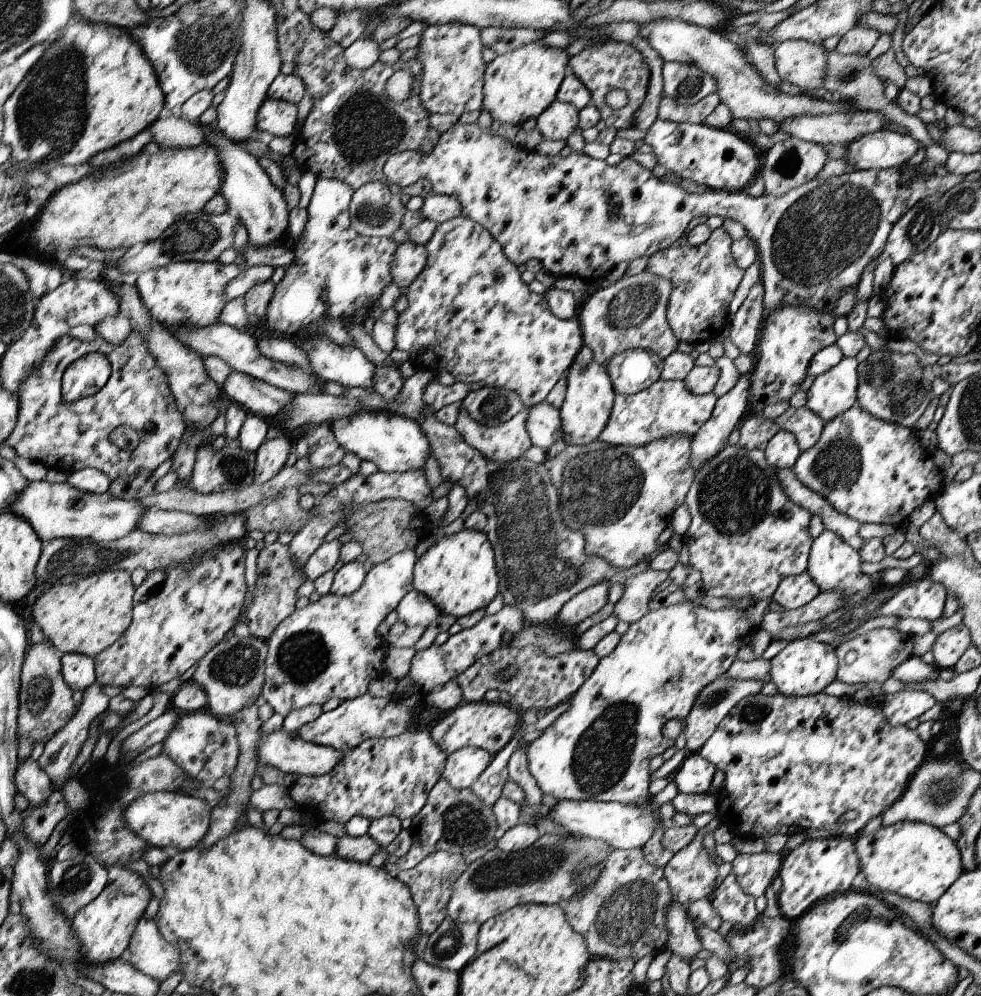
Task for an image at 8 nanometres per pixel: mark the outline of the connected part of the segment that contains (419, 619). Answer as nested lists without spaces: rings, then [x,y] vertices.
[[[416,589],[408,591],[399,600],[395,610],[400,622],[407,627],[428,626],[438,615],[442,615],[429,598]]]

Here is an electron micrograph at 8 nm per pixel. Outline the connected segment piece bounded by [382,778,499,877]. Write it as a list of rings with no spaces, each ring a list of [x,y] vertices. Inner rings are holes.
[[[444,778],[427,792],[428,798],[424,808],[420,809],[411,819],[409,827],[412,846],[405,852],[405,856],[387,859],[383,869],[389,871],[390,876],[396,877],[400,871],[414,868],[423,858],[432,854],[436,849],[446,852],[468,855],[476,848],[482,848],[491,840],[496,838],[499,826],[493,813],[493,807],[484,805],[483,802],[472,792],[471,787],[467,789],[452,788]]]

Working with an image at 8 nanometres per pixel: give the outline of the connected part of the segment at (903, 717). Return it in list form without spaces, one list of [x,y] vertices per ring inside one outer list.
[[[898,691],[889,697],[882,712],[890,727],[904,727],[936,703],[937,700],[926,691]]]

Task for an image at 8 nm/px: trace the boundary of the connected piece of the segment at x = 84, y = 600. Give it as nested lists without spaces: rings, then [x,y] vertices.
[[[108,571],[90,575],[78,582],[55,584],[42,589],[34,604],[33,622],[37,622],[46,641],[50,642],[59,654],[80,653],[93,659],[105,648],[114,644],[130,626],[132,620],[132,596],[134,586],[130,580],[130,571]]]

